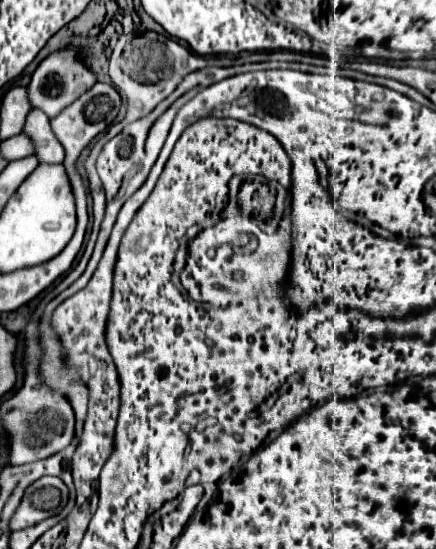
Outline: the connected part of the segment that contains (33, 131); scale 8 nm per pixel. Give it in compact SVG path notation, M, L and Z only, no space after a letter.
M40 109L30 111L26 125L24 125L24 133L36 143L36 157L40 159L40 163L62 163L64 161L64 155L66 155L64 147L56 139L50 127L50 119L48 115L44 115L44 111Z

